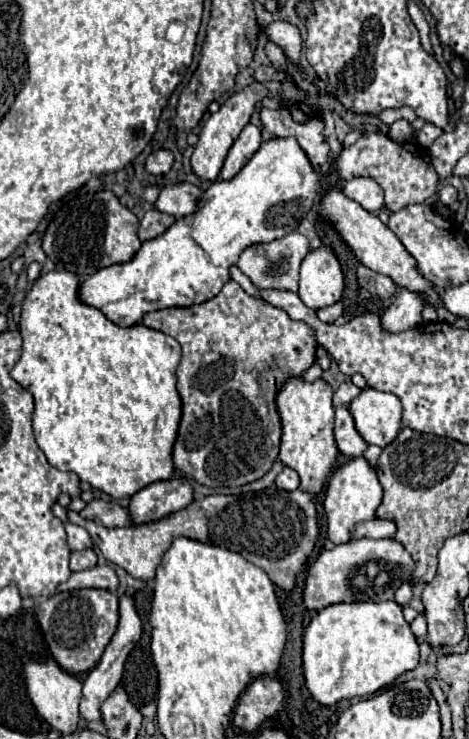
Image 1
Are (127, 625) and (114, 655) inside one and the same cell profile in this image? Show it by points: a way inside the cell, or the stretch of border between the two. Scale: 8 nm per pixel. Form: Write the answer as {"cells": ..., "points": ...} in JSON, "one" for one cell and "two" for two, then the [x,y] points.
{"cells":"one","points":[[121,640]]}

